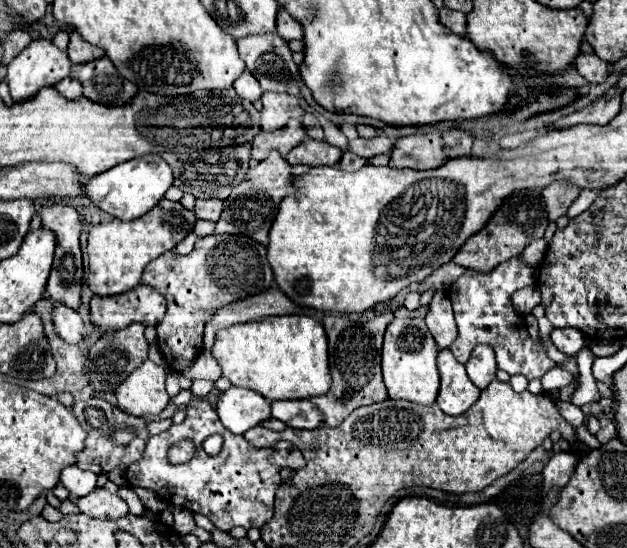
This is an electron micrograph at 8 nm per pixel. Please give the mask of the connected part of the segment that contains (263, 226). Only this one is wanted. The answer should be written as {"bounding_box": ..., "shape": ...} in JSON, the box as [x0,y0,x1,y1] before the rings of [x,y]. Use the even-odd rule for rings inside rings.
{"bounding_box":[216,152,296,244],"shape":[[[270,152],[270,156],[262,162],[258,162],[256,166],[252,166],[248,170],[248,176],[244,178],[244,182],[240,182],[232,194],[226,198],[226,206],[224,212],[220,216],[220,220],[216,222],[216,234],[244,234],[254,238],[260,244],[268,244],[268,232],[272,228],[272,220],[276,216],[276,210],[282,202],[284,196],[290,196],[296,190],[294,186],[294,176],[292,176],[292,166],[282,158],[280,152]]]}

